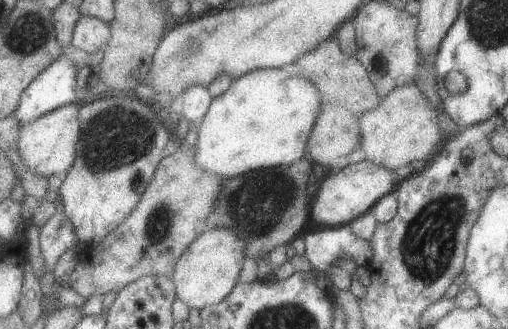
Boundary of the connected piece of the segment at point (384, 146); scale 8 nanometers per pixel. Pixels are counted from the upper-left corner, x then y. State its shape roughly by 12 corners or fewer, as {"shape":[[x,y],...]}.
{"shape":[[418,85],[366,111],[360,148],[396,170],[438,155],[447,134]]}

